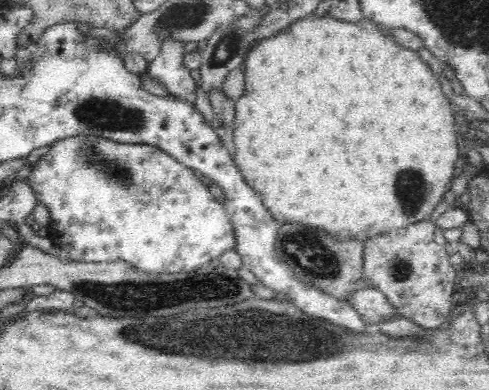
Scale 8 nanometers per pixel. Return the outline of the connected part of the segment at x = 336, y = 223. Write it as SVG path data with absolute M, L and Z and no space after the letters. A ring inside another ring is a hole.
M306 16L284 31L260 39L248 54L243 67L245 89L237 99L231 126L235 162L248 185L256 190L263 205L280 226L302 225L322 229L327 235L342 235L342 231L360 235L366 233L372 225L376 225L376 229L384 227L386 234L428 220L434 209L440 205L454 179L454 165L459 157L460 138L454 121L453 106L442 93L442 86L430 66L421 60L416 51L398 45L392 37L385 35L375 22L364 19L358 23L350 23L330 17Z

